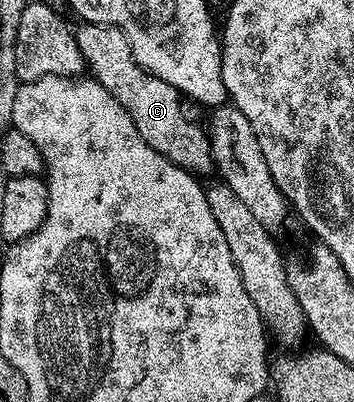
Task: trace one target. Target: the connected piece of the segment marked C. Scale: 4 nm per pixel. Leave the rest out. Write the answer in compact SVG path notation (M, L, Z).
M80 22L74 28L77 49L81 49L81 57L89 68L90 78L96 79L103 88L133 117L133 125L137 125L137 133L157 153L161 153L169 161L192 173L211 171L211 140L206 126L195 123L193 116L187 112L188 104L184 96L169 81L161 81L153 73L149 73L133 57L133 49L129 45L129 37L121 29L104 23Z

